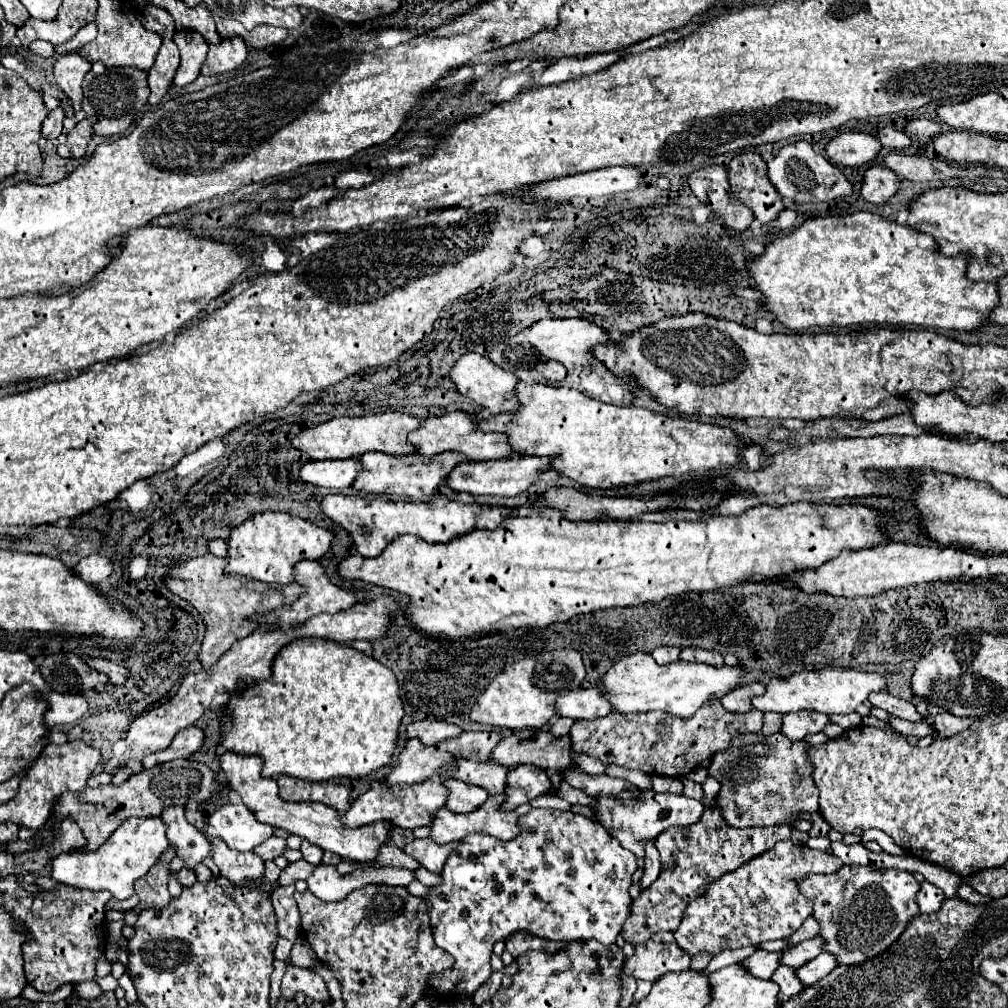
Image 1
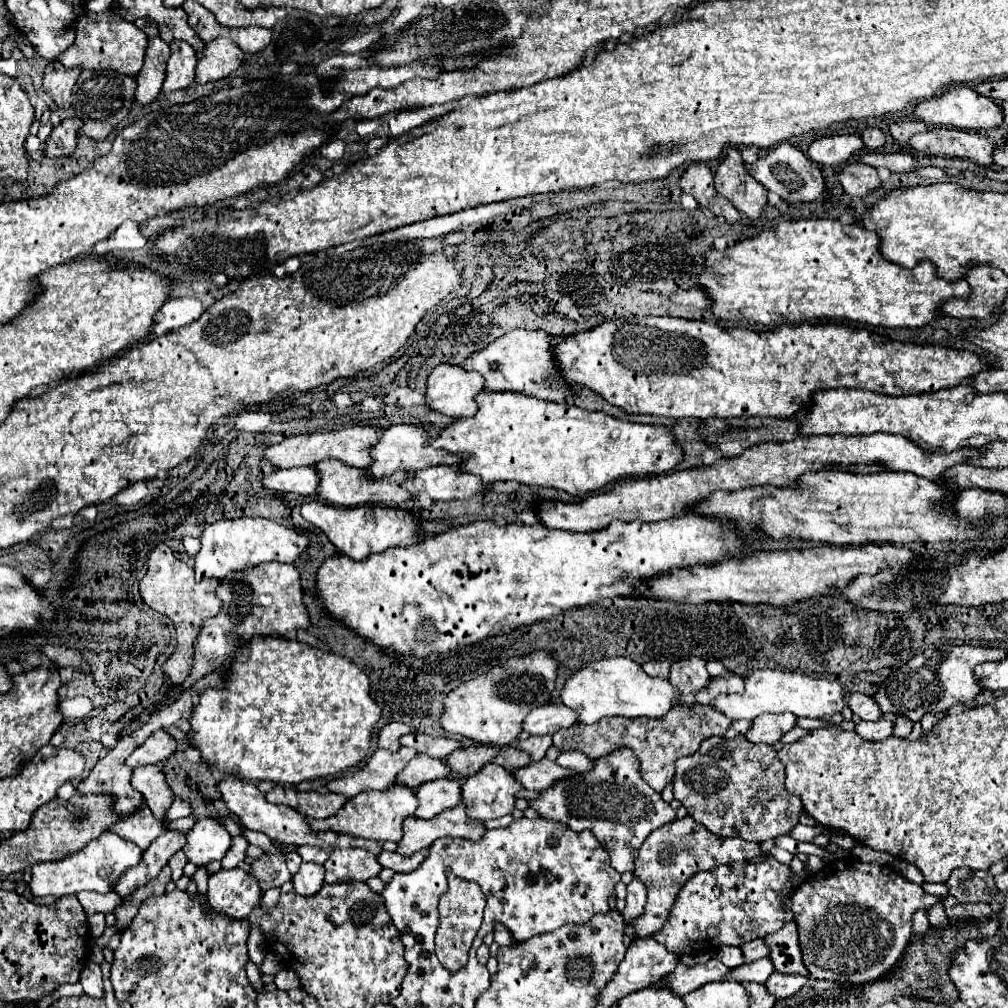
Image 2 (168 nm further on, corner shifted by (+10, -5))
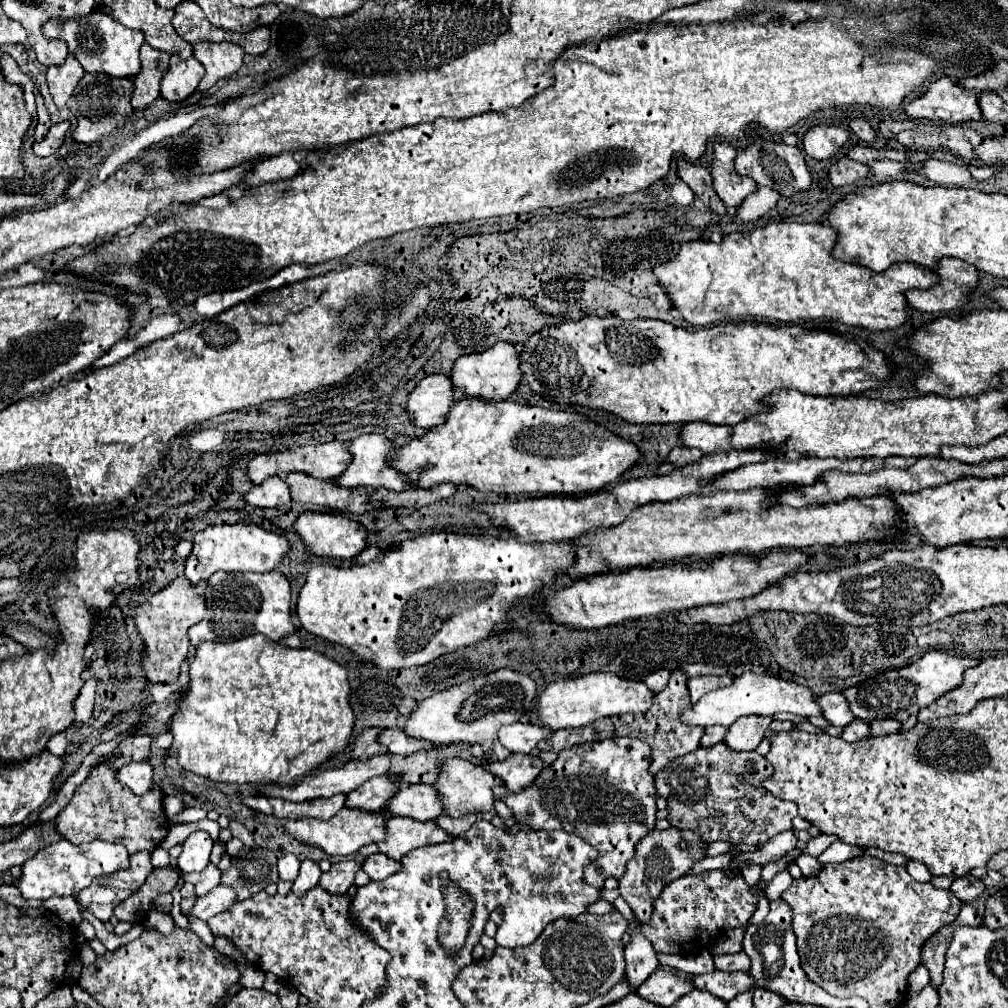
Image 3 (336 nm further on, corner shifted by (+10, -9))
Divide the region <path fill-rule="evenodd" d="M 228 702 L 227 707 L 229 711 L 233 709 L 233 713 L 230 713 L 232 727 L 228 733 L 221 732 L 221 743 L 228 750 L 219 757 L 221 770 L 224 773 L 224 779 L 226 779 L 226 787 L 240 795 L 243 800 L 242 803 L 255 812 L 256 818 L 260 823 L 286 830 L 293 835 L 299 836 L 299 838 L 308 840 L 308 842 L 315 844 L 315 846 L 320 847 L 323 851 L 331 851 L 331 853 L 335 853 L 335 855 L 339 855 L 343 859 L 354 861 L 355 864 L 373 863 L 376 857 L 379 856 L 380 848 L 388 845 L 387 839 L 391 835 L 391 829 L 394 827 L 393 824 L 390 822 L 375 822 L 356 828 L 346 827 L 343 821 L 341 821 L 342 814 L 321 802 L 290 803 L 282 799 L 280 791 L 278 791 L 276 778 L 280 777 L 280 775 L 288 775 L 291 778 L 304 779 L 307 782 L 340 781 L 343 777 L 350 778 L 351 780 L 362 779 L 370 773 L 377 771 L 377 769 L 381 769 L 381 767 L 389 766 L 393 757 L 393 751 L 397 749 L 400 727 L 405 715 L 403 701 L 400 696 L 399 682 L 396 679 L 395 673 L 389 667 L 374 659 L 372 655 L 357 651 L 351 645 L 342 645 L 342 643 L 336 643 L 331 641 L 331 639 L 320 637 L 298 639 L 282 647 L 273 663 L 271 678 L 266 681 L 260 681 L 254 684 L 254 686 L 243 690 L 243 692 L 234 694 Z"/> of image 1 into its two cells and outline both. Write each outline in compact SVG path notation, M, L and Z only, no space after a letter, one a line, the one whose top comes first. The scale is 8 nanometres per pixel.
M314 637L307 639L298 639L283 646L279 655L277 655L272 668L271 678L266 681L260 681L254 686L243 690L238 694L231 696L228 701L228 709L232 718L231 731L221 732L221 743L225 749L240 753L243 755L258 755L263 760L263 767L260 770L262 777L276 780L280 775L288 775L291 778L304 779L307 782L332 782L340 781L344 778L362 779L370 773L381 769L381 767L389 766L393 751L397 749L397 741L399 741L400 727L402 719L405 715L403 701L400 696L399 682L396 679L395 673L389 667L374 659L372 655L362 653L353 649L351 645L342 645L331 639Z
M227 750L219 757L219 761L226 787L240 795L242 803L255 812L260 823L286 830L308 840L323 851L331 851L343 859L354 861L355 864L373 863L379 856L380 848L388 845L387 839L394 827L390 822L375 822L356 828L346 827L341 821L342 814L321 802L290 803L282 799L276 780L260 775L263 760L258 755L243 755Z

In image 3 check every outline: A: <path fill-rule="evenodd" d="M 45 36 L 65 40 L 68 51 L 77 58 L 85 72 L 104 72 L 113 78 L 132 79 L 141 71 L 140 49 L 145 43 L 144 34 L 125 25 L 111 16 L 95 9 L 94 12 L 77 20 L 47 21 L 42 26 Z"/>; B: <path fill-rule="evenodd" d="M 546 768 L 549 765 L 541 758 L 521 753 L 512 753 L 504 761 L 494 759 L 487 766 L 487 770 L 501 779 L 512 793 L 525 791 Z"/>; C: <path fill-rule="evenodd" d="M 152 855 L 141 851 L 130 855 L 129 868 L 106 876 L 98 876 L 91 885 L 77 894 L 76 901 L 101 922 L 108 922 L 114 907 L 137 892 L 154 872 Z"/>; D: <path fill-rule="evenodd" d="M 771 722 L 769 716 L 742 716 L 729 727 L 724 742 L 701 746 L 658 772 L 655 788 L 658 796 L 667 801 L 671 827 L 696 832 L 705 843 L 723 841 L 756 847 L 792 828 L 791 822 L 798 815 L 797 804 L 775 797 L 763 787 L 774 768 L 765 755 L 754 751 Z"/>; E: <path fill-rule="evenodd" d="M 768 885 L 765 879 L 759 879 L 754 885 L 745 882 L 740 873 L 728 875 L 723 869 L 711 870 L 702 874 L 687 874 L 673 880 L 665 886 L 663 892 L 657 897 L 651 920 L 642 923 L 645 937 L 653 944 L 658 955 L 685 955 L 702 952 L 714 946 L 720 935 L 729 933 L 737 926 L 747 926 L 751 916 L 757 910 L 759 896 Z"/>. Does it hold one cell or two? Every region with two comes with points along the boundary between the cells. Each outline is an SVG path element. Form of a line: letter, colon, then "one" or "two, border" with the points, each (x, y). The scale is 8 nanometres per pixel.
A: one
B: one
C: one
D: two, border (724, 743), (732, 749), (753, 751)
E: one

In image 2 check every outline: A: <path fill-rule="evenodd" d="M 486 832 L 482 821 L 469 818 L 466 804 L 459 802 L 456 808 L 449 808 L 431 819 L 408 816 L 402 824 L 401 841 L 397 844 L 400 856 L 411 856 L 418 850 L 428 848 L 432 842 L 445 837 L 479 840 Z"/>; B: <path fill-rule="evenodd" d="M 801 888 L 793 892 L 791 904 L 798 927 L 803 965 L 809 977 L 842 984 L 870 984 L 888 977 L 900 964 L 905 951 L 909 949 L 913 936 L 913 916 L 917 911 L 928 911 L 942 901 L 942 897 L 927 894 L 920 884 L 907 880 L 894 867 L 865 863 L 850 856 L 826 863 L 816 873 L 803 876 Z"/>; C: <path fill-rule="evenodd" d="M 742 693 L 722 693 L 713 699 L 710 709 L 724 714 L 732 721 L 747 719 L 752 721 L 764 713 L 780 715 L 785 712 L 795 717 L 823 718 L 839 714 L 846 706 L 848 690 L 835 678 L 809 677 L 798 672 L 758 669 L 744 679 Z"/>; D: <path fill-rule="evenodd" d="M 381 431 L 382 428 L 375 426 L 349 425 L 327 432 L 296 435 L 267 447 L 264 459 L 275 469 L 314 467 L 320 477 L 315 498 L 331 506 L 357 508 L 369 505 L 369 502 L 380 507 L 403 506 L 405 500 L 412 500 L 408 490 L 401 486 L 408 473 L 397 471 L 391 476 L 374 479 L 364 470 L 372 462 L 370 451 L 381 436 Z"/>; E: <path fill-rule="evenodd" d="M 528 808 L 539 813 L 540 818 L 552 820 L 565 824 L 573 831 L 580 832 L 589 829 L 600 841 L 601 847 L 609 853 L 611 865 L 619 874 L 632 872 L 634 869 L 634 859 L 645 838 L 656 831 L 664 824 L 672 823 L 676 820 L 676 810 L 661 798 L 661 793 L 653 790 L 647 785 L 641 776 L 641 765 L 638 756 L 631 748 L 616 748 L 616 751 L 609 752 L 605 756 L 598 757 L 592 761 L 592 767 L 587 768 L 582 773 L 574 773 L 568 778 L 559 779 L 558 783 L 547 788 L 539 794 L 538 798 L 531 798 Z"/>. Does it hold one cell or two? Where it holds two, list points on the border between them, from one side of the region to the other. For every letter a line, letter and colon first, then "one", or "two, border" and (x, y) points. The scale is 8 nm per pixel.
A: one
B: one
C: one
D: two, border (313, 466), (322, 459), (335, 458), (351, 467), (363, 469)
E: one

